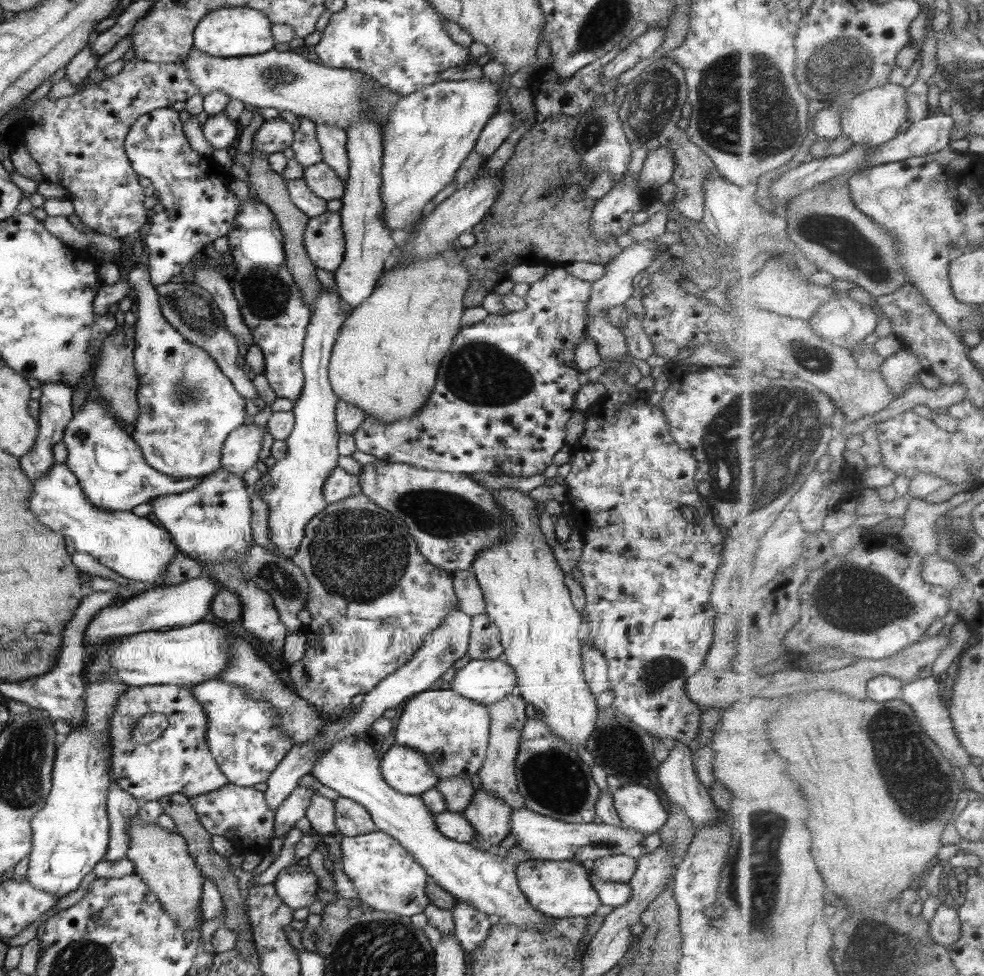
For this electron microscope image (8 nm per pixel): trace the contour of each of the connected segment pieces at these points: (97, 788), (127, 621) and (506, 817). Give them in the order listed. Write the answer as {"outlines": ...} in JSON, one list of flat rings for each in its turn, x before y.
{"outlines":[[[100,679,100,682,92,682,90,686,86,687,86,692,84,692,84,704,85,704,85,713,83,716,83,723,77,727,72,727,67,736,59,739,57,749,55,750,55,759,54,764,51,770,51,791,47,796,46,802,43,804,43,807,39,809,37,813,34,813,34,816,31,820,31,830,32,830,32,852,29,854,29,865,27,868,27,881,32,884,33,887,36,887,38,890,43,890,44,892,49,892,54,894,55,897,59,899,62,896,70,894,73,890,76,890,82,882,82,878,86,876,89,872,92,872,96,863,100,860,104,860,110,838,110,819,108,818,107,813,107,796,109,791,109,786,111,783,111,776,109,773,109,768,111,767,111,750,107,747,109,744,109,722,111,721,111,716,115,711,115,704,118,703,118,697,122,693,126,692,130,688,128,684,122,684,122,682,116,682,116,679]],[[204,576,183,581,178,585,158,587,127,599,121,606,111,605,94,616,83,636,83,646,112,641,119,637,142,632,160,631,160,628,174,629,174,626,188,627,208,618,211,602,220,587,216,581]],[[486,789,475,790,463,815,476,832,473,844,483,851,493,852,510,834,510,819,513,808]]]}

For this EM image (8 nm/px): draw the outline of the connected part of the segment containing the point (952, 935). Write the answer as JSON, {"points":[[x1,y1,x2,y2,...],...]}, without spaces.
{"points":[[943,904,939,907,939,913,936,915,936,918,931,921,933,940,944,946,955,946,963,937,963,923,958,904]]}

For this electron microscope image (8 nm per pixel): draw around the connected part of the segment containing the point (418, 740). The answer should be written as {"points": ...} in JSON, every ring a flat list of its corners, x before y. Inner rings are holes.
{"points":[[426,690,405,704,394,734,395,742,423,752,440,779,470,777,487,757,491,718,487,705,468,700,454,690]]}

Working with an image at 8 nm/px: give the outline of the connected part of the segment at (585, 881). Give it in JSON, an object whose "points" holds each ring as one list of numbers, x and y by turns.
{"points":[[528,859,516,862,516,874,519,887,527,901,538,912,558,919,573,919,574,917,588,917,601,904,597,890,590,882,590,869,586,864,576,861,543,861]]}

